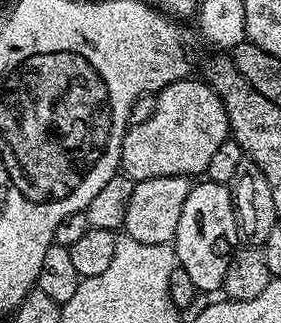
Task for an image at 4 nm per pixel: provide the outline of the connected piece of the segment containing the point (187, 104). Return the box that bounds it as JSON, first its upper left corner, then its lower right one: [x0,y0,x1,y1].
[120,76,229,183]

